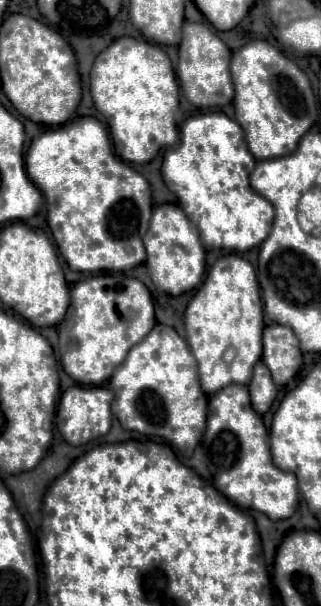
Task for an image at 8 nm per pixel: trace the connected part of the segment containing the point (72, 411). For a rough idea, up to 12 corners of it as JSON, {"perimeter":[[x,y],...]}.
{"perimeter":[[70,387],[58,431],[70,445],[106,435],[112,425],[106,387]]}

